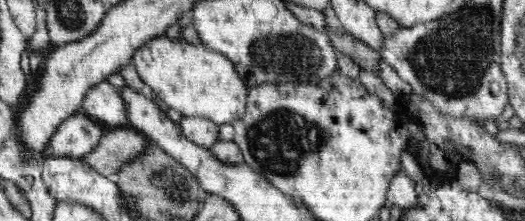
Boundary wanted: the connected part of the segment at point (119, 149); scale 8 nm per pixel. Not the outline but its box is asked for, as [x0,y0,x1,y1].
[81,129,148,177]

